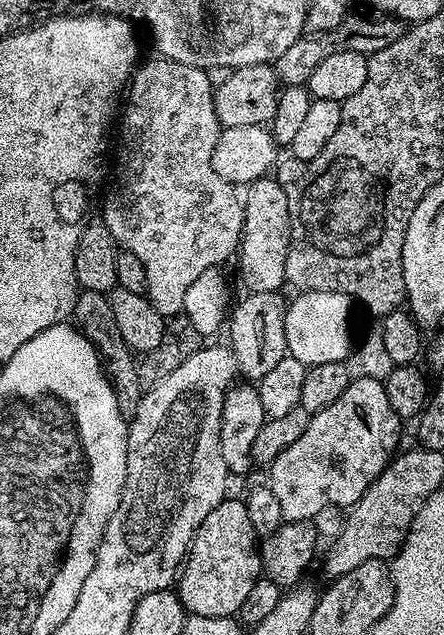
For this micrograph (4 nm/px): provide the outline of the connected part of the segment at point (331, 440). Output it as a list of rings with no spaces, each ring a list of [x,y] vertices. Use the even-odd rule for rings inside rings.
[[[357,378],[345,387],[341,399],[329,403],[320,413],[311,415],[309,427],[305,427],[297,443],[289,443],[275,462],[269,466],[269,484],[277,500],[281,503],[284,522],[311,521],[318,513],[331,509],[334,505],[354,507],[365,495],[365,491],[383,473],[388,461],[396,456],[399,445],[399,425],[401,418],[389,404],[389,395],[385,395],[383,381],[371,378]]]

